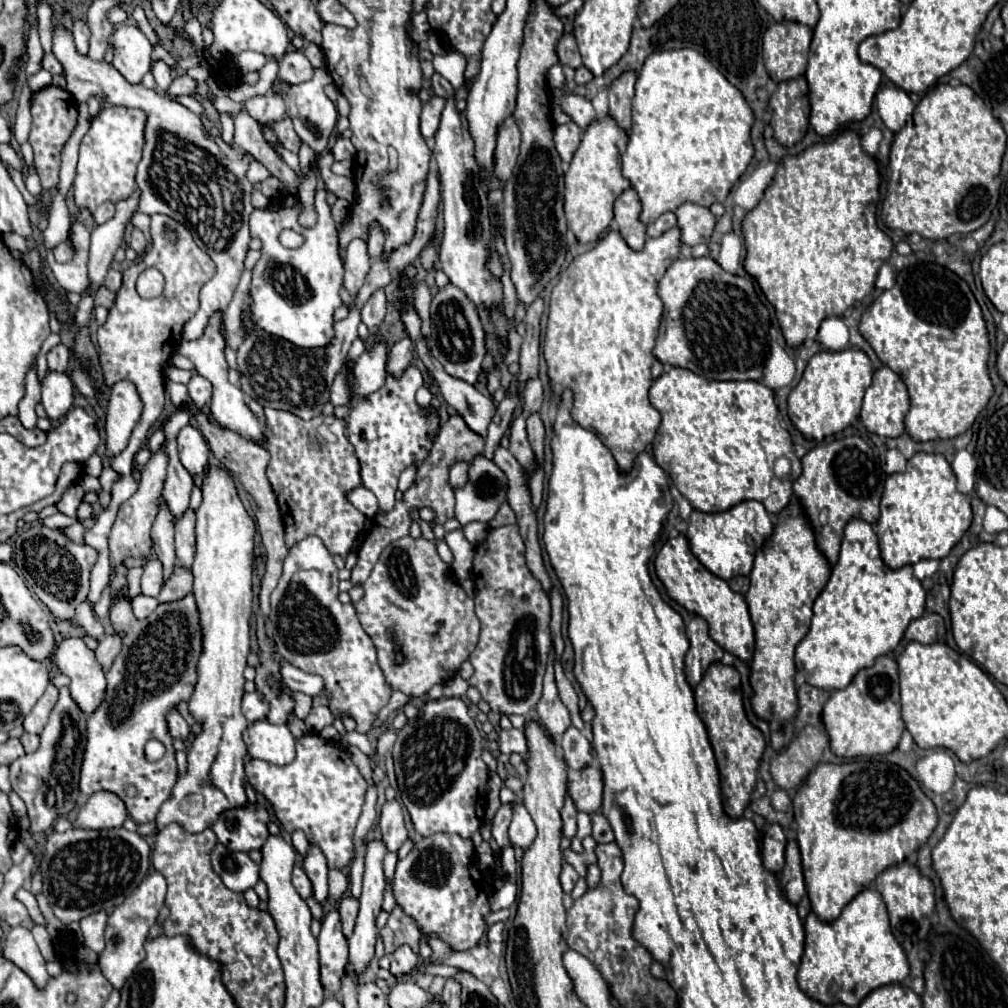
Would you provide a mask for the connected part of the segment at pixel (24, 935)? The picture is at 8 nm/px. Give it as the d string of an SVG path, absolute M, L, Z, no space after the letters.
M23 925L11 927L9 935L5 937L3 957L9 959L11 963L15 963L23 973L27 973L37 989L45 989L45 985L49 981L49 975L45 971L45 961L27 927L23 927Z

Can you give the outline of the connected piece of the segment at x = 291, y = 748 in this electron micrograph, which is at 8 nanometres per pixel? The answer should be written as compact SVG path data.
M261 719L247 727L243 739L253 759L275 765L287 765L295 759L295 737L287 725L273 725L267 719Z

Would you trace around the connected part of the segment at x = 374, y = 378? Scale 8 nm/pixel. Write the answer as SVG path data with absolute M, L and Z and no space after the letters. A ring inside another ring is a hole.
M379 339L373 349L365 351L353 365L353 397L367 397L385 383L385 363L387 347L383 339Z

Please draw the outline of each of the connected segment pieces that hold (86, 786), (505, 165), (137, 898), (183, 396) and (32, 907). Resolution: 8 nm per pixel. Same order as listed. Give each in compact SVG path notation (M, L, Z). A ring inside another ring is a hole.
M187 595L185 599L179 599L175 603L159 605L145 621L139 621L131 611L129 599L119 597L117 603L111 607L111 623L115 631L123 635L123 649L113 661L111 669L107 671L107 697L103 705L87 721L87 747L81 765L79 789L83 797L89 797L97 791L115 793L125 803L135 823L147 823L155 819L161 805L169 799L171 787L175 785L177 779L175 749L171 743L171 735L167 731L167 723L163 723L163 715L167 715L167 707L175 707L179 701L187 701L191 697L191 691L195 689L195 663L201 651L199 613L193 595ZM149 739L161 741L167 749L165 757L155 763L149 763L143 753L143 747ZM129 783L139 789L137 797L125 795L125 785Z
M507 117L499 131L497 149L495 149L495 173L503 181L507 181L511 177L511 171L513 171L517 155L519 155L519 143L521 143L519 127L513 117Z
M149 873L147 879L133 891L133 895L129 899L125 899L119 907L115 907L115 911L109 915L109 923L107 923L107 931L105 931L105 949L99 955L99 969L103 973L103 977L115 987L121 989L123 983L127 981L127 977L133 973L133 969L145 959L145 949L143 943L149 935L151 925L157 921L159 909L165 903L165 891L167 891L167 883L163 879L163 875Z
M169 381L166 384L171 401L174 405L174 410L181 410L183 406L191 406L192 400L189 397L187 386Z
M19 889L19 891L15 893L15 899L19 899L19 901L29 909L31 919L33 919L37 925L43 925L43 923L45 923L45 921L43 921L43 915L41 915L41 911L39 911L39 907L37 907L37 901L35 901L35 897L33 897L29 891Z

